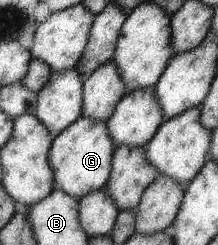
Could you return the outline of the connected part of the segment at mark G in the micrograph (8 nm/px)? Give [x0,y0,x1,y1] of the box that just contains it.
[50,116,117,199]

